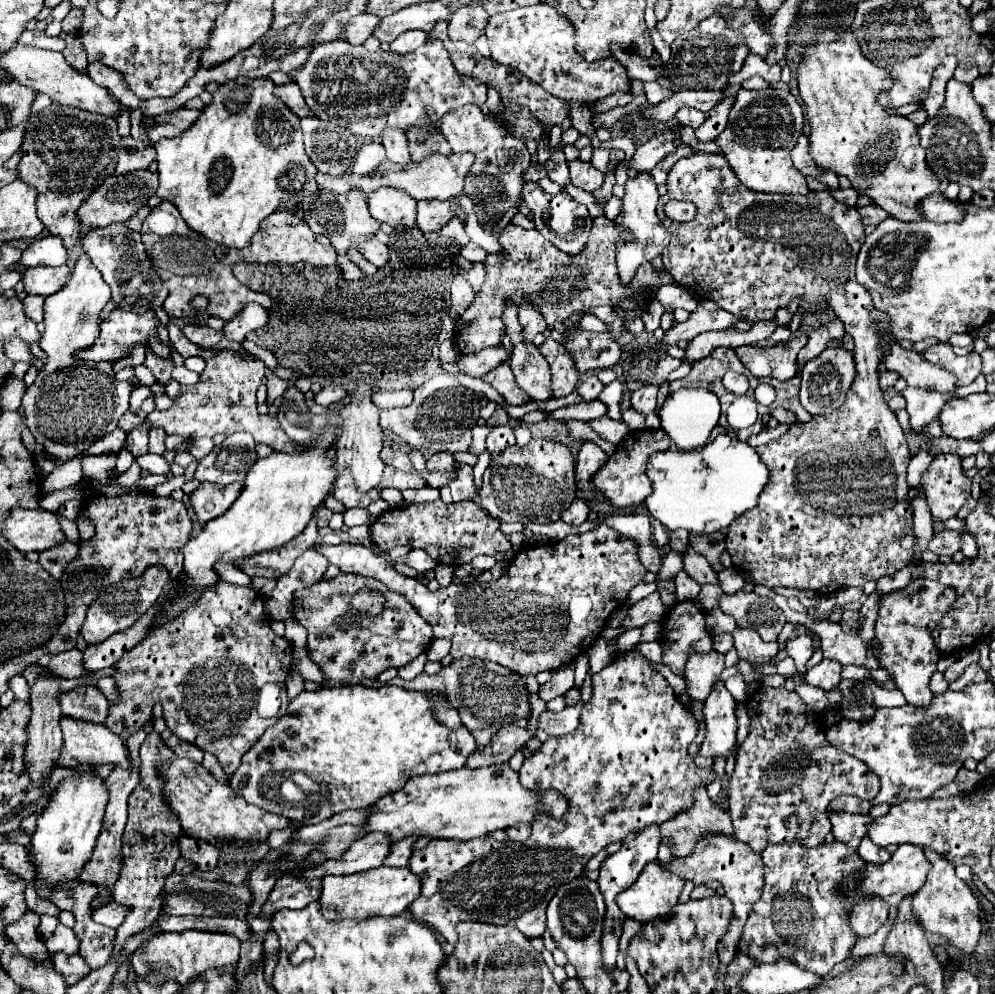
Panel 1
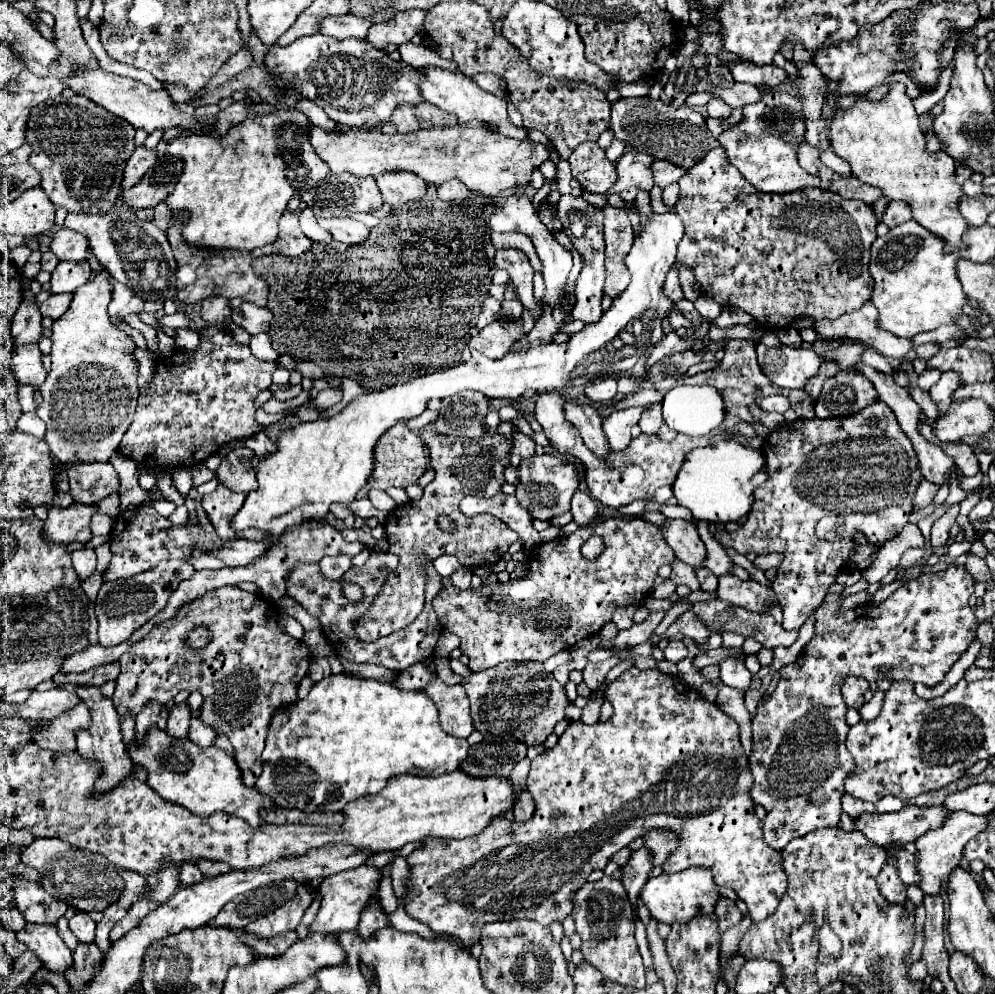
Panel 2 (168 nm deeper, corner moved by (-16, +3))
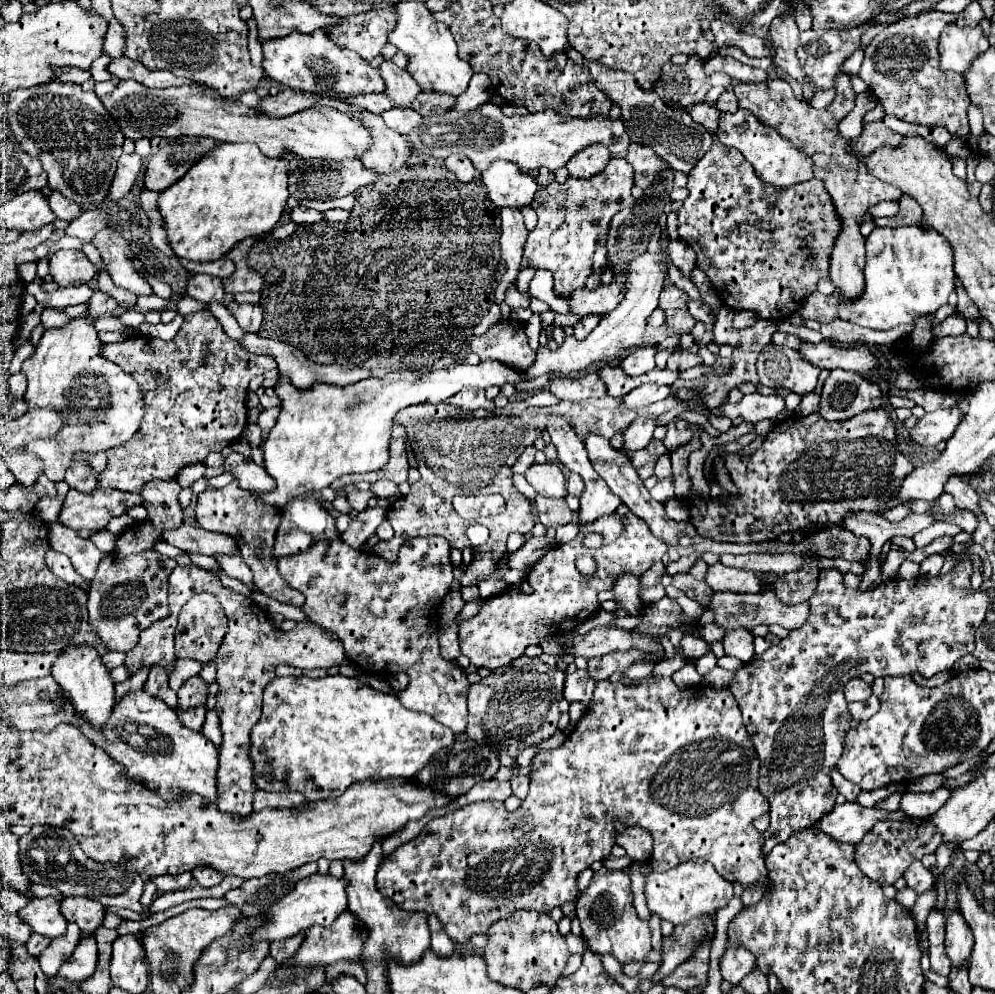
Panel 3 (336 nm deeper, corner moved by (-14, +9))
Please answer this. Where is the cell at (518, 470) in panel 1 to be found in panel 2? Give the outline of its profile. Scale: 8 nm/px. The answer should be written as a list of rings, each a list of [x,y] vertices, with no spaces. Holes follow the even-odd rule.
[[[534,454],[522,460],[522,464],[518,466],[518,482],[514,484],[516,488],[514,496],[518,498],[520,506],[528,510],[534,518],[550,520],[570,510],[570,500],[578,490],[578,486],[580,486],[580,476],[578,468],[572,462],[558,460],[552,454]]]

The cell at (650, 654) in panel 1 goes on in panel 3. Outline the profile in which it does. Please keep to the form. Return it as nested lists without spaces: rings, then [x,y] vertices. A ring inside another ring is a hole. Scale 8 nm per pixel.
[[[688,634],[688,636],[682,638],[682,650],[684,650],[684,654],[686,654],[688,658],[696,660],[696,658],[704,656],[706,652],[710,652],[710,644],[708,644],[704,638],[698,638],[698,636]]]

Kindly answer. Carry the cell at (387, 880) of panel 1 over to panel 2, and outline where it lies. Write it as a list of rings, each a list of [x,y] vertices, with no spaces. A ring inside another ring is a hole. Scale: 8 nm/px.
[[[358,866],[358,868],[344,870],[344,872],[338,872],[338,874],[324,878],[320,884],[322,904],[320,904],[316,920],[310,924],[308,930],[310,932],[324,932],[324,934],[356,930],[360,924],[360,914],[370,904],[370,900],[376,898],[380,902],[380,880],[382,880],[382,876],[384,876],[382,868]]]

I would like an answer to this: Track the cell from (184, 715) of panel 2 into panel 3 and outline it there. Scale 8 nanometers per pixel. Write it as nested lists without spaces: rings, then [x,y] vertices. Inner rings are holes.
[[[202,676],[188,678],[186,684],[178,690],[178,706],[184,710],[198,704],[206,704],[206,698],[208,698],[208,682],[204,682]]]

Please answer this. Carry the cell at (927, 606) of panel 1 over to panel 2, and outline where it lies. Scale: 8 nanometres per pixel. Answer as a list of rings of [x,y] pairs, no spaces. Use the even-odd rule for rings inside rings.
[[[948,566],[942,572],[924,572],[920,574],[916,580],[906,582],[904,586],[900,586],[892,596],[888,596],[888,600],[884,600],[880,606],[874,604],[864,604],[864,606],[856,606],[850,608],[848,612],[838,614],[838,608],[842,604],[842,598],[838,594],[828,594],[824,598],[824,602],[820,604],[820,608],[816,610],[816,632],[814,638],[804,646],[800,658],[796,660],[796,664],[790,666],[782,666],[782,680],[778,682],[776,690],[770,694],[770,698],[766,702],[760,702],[758,712],[752,720],[752,754],[750,754],[750,770],[754,776],[754,786],[750,790],[750,796],[754,800],[754,804],[760,804],[766,810],[766,818],[762,820],[762,834],[766,844],[770,844],[774,850],[782,850],[790,840],[806,836],[808,832],[814,832],[818,828],[826,828],[826,826],[838,826],[840,822],[840,814],[842,814],[842,806],[840,806],[840,798],[846,794],[844,790],[844,782],[846,778],[852,776],[856,762],[852,760],[850,750],[846,748],[846,734],[848,734],[848,724],[846,724],[846,704],[842,700],[840,694],[840,686],[844,682],[846,676],[864,676],[868,682],[878,682],[882,678],[892,678],[892,680],[908,680],[908,682],[920,682],[924,686],[936,686],[944,680],[946,672],[952,668],[952,664],[966,652],[966,648],[972,644],[974,636],[976,636],[976,628],[978,628],[978,620],[974,616],[974,608],[968,606],[968,598],[974,592],[974,580],[972,576],[968,576],[964,572],[964,566]]]

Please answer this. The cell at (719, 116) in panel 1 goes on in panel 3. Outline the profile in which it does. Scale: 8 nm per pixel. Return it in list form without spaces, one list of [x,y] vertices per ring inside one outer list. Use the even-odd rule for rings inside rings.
[[[694,104],[692,108],[690,108],[690,116],[692,116],[692,120],[694,122],[698,122],[698,124],[702,124],[706,130],[710,130],[710,132],[714,132],[716,128],[718,128],[718,110],[716,108],[712,108],[710,104]]]

